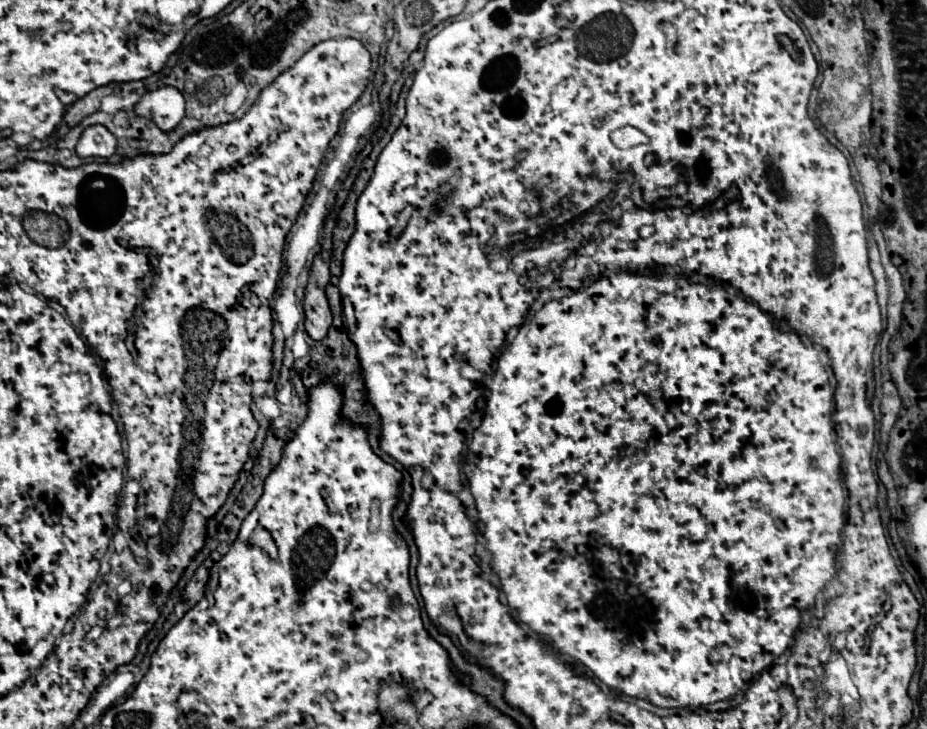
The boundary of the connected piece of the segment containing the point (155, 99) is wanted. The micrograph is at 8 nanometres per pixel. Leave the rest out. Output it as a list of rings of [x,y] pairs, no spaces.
[[[170,86],[144,92],[138,98],[138,116],[152,116],[162,132],[172,132],[184,116],[184,98],[176,88]]]

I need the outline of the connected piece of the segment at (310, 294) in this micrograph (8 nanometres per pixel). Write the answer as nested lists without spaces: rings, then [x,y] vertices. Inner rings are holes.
[[[320,256],[314,260],[314,266],[310,270],[310,282],[306,286],[304,296],[304,326],[312,340],[324,340],[328,328],[332,326],[332,312],[326,298],[326,284],[330,282],[328,262],[320,260]]]

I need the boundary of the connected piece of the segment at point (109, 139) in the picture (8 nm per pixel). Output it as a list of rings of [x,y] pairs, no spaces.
[[[104,126],[86,128],[76,144],[76,154],[80,158],[88,158],[88,156],[110,158],[116,154],[116,150],[118,150],[118,140]]]

